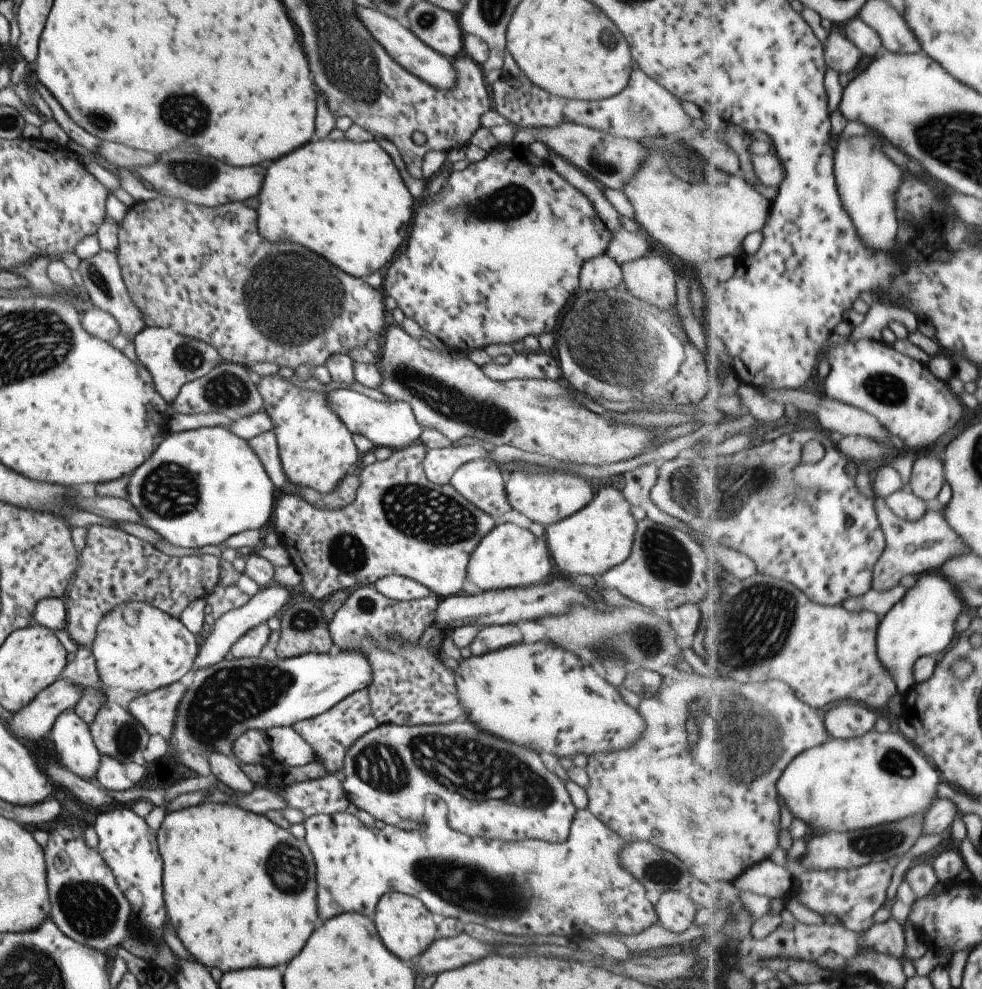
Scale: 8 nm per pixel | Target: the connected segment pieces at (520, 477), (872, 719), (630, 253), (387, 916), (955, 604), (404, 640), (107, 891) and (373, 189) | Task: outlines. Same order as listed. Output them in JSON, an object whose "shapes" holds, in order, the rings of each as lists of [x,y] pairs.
{"shapes":[[[[529,465],[526,469],[527,472],[524,470],[512,472],[505,485],[505,491],[512,509],[524,514],[532,523],[539,523],[548,528],[588,507],[595,498],[591,484],[577,474],[562,470],[532,473]]],[[[844,702],[827,710],[827,726],[836,739],[854,739],[874,731],[878,714],[864,704]]],[[[623,228],[611,231],[605,254],[622,266],[647,255],[649,250],[649,237],[644,232],[628,232]]],[[[392,891],[379,898],[374,922],[384,946],[403,961],[413,960],[424,952],[436,939],[438,918],[423,902],[412,895]]],[[[930,572],[918,577],[909,596],[898,604],[880,626],[879,658],[899,685],[899,692],[908,695],[916,686],[915,668],[924,656],[941,657],[954,642],[956,620],[964,609],[964,602],[955,585],[940,572]]],[[[365,585],[352,591],[344,605],[334,614],[332,621],[328,622],[335,651],[355,651],[367,659],[371,669],[371,682],[366,690],[369,693],[370,711],[379,724],[432,725],[434,722],[464,720],[467,713],[459,702],[455,672],[443,664],[444,655],[439,649],[426,650],[420,644],[425,630],[435,622],[439,605],[440,598],[433,593],[419,600],[394,601],[377,592],[374,585]]],[[[60,825],[49,833],[49,840],[44,847],[47,865],[47,880],[49,898],[51,899],[51,920],[60,931],[71,940],[104,953],[112,952],[115,946],[120,946],[127,936],[130,936],[129,918],[131,917],[129,903],[117,888],[116,880],[96,849],[89,848],[84,843],[84,828]]],[[[326,138],[282,156],[268,168],[258,196],[257,232],[270,242],[296,242],[318,252],[346,274],[364,279],[376,270],[380,272],[406,240],[414,200],[392,158],[378,142],[354,143]]]]}

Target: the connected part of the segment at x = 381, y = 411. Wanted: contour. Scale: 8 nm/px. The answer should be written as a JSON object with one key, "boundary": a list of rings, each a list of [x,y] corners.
{"boundary":[[[339,389],[327,394],[331,408],[353,436],[368,438],[375,448],[386,447],[393,451],[415,444],[422,435],[411,407],[399,401],[378,401],[358,392]]]}

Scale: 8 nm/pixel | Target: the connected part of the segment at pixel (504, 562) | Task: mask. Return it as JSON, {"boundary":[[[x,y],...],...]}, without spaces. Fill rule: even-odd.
{"boundary":[[[514,524],[496,525],[487,536],[484,536],[470,554],[465,569],[465,580],[475,584],[481,591],[506,591],[507,589],[532,587],[550,579],[546,578],[546,576],[555,575],[556,568],[551,560],[546,539],[536,538],[531,531]]]}

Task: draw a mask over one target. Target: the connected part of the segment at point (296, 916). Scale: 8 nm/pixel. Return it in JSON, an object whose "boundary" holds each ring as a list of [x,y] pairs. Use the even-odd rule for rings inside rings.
{"boundary":[[[204,802],[198,805],[180,808],[168,812],[158,830],[157,844],[163,860],[163,893],[166,912],[171,927],[181,940],[184,948],[193,958],[200,960],[206,968],[220,968],[222,972],[240,970],[242,968],[272,968],[280,964],[290,963],[292,958],[302,950],[312,930],[317,928],[318,902],[316,902],[316,864],[311,850],[305,839],[298,839],[286,830],[272,822],[264,813],[256,813],[244,809],[236,804],[218,804],[218,802]]]}

